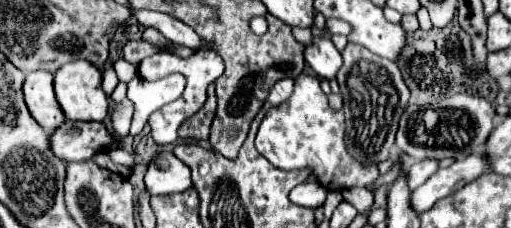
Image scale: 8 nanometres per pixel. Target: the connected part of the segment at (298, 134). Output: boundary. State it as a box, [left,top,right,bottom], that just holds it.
[256,74,380,190]

